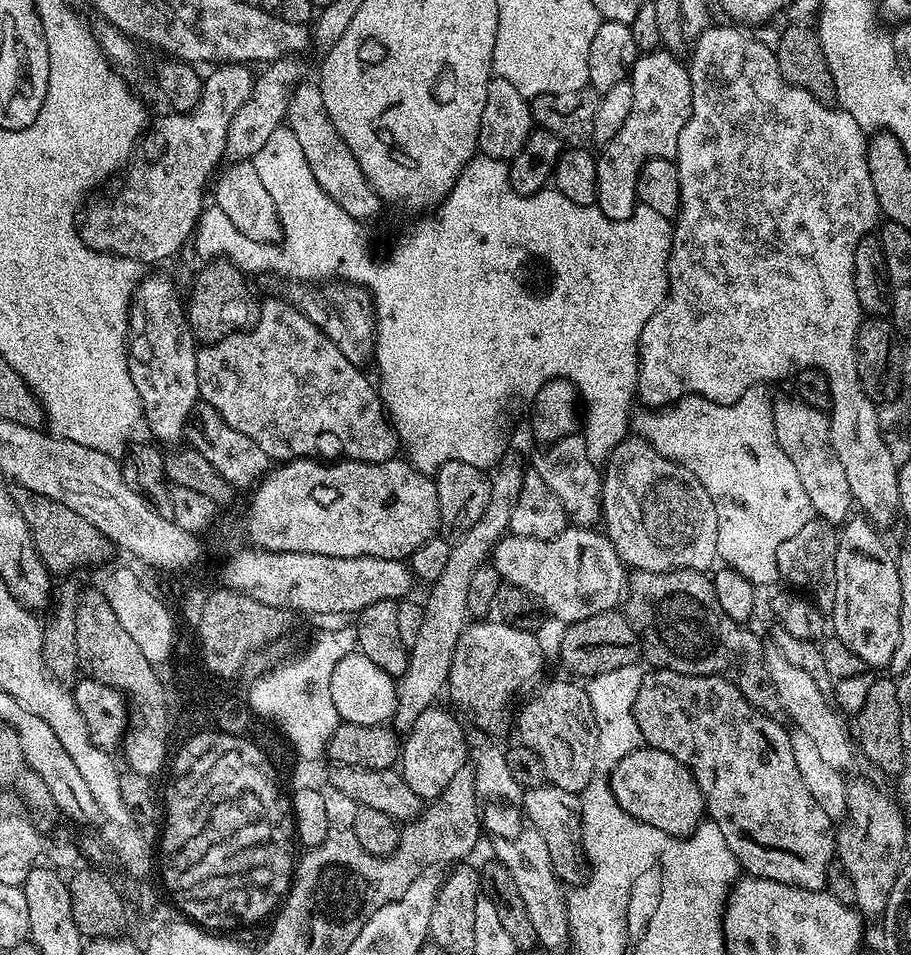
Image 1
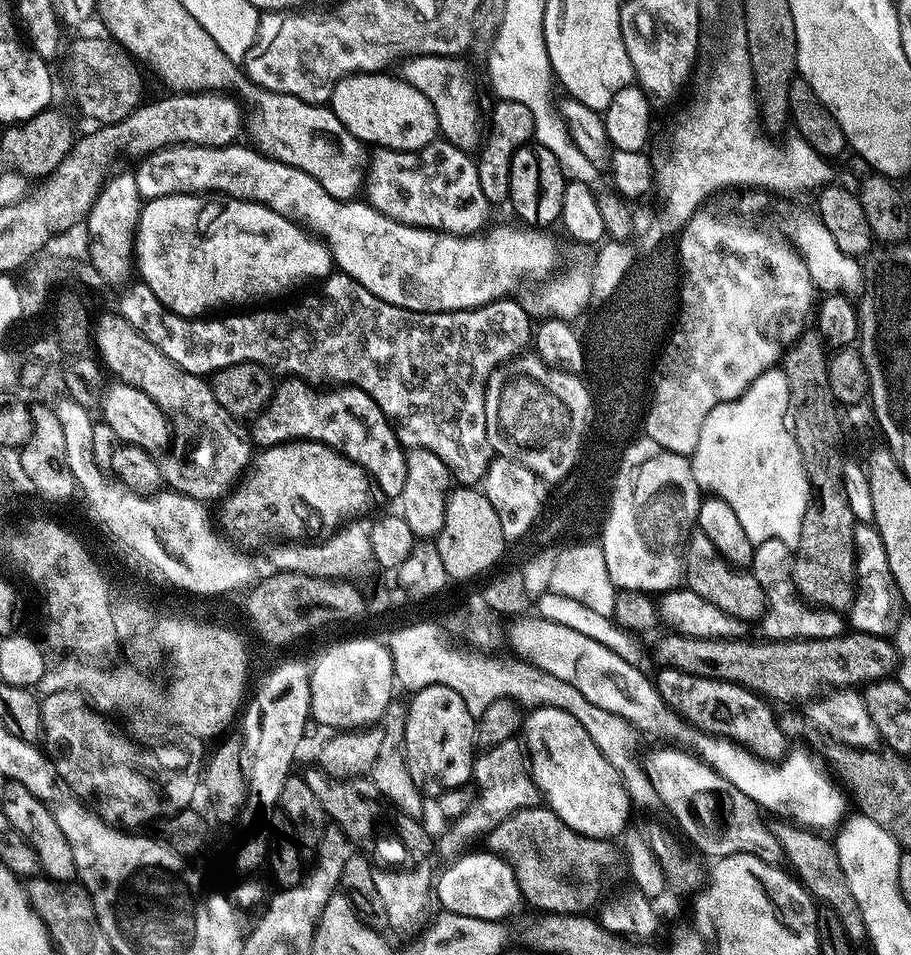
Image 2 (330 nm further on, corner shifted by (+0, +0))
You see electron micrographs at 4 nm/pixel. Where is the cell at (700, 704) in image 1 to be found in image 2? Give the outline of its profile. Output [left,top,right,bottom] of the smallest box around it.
[654,668,790,762]

